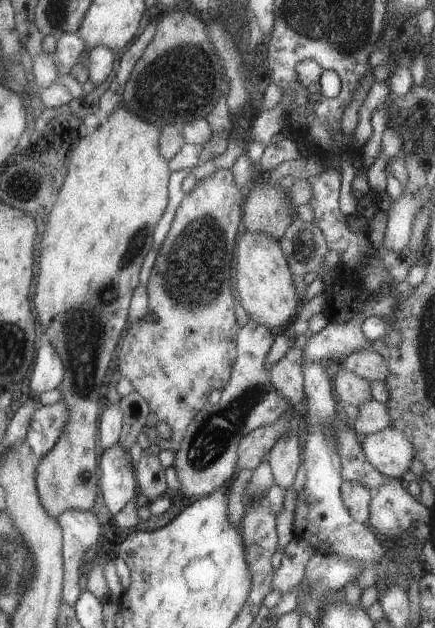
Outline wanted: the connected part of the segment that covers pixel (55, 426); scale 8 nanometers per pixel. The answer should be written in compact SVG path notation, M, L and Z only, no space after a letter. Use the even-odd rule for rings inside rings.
M62 400L52 405L43 405L33 413L24 441L31 447L36 461L41 461L52 451L67 419L68 408Z

